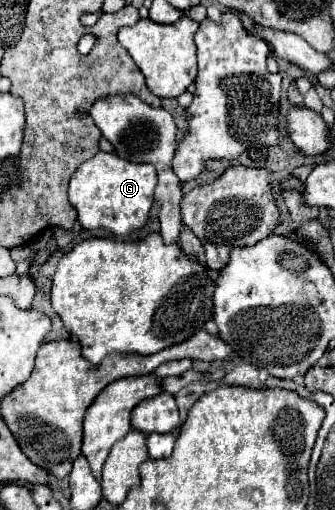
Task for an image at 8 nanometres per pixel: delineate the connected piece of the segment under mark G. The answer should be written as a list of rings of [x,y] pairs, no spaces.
[[[97,152],[85,160],[69,180],[69,202],[77,210],[77,220],[87,230],[105,228],[115,236],[129,236],[133,230],[145,226],[153,206],[153,190],[157,186],[157,172],[151,164],[129,162],[115,152]]]

